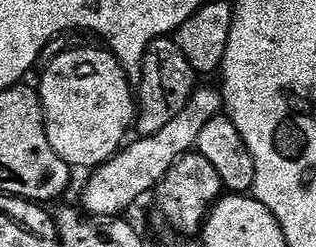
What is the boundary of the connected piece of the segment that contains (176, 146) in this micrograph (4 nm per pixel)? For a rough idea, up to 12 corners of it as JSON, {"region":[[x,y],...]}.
{"region":[[197,88],[178,119],[137,136],[84,185],[85,214],[116,219],[221,116],[219,88]]}

